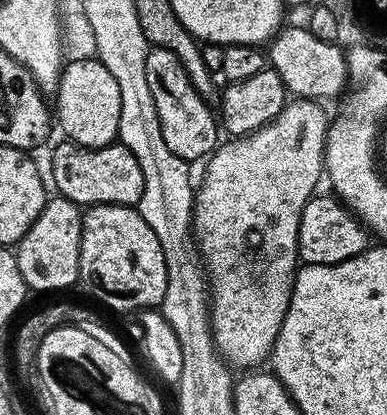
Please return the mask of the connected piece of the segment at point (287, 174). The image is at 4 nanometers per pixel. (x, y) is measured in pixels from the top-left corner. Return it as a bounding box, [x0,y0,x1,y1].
[191,99,331,371]

